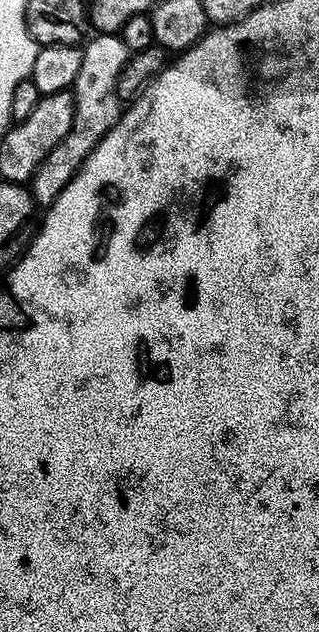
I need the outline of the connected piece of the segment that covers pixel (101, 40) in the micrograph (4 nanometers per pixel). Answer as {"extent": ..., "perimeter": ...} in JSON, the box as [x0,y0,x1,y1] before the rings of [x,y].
{"extent":[29,34,129,208],"perimeter":[[[119,34],[94,35],[91,43],[83,46],[81,56],[81,68],[77,71],[77,80],[73,87],[75,95],[75,111],[73,112],[73,124],[69,132],[65,132],[65,140],[41,160],[37,172],[33,172],[29,189],[36,207],[46,208],[51,206],[65,192],[65,184],[73,180],[73,176],[79,173],[79,169],[85,164],[89,152],[101,144],[101,140],[117,124],[121,113],[121,103],[118,98],[117,84],[122,69],[125,68],[129,52],[125,48],[122,37]]]}

